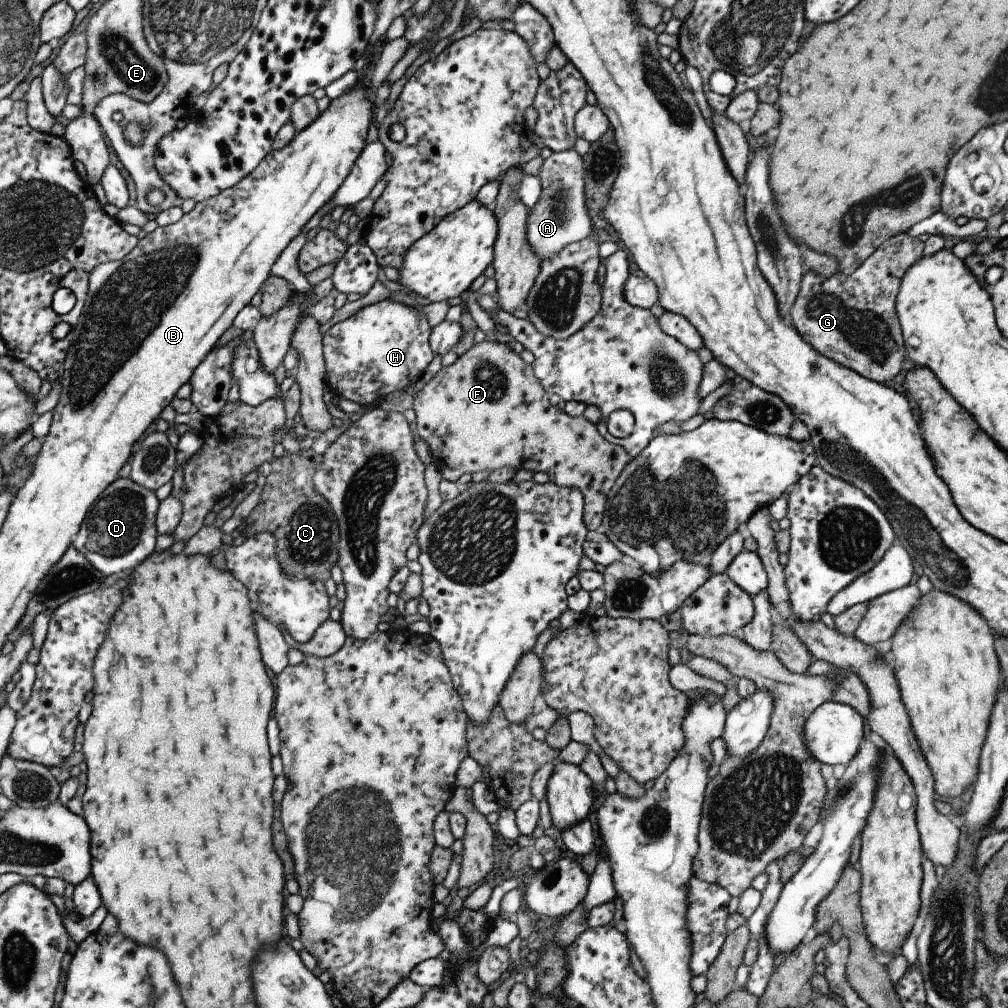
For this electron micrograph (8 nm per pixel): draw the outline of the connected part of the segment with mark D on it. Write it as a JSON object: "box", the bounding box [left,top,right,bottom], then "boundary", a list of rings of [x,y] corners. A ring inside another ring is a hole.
{"box":[71,478,158,577],"boundary":[[[129,478],[116,479],[95,498],[71,546],[104,577],[123,570],[130,572],[153,553],[158,536],[155,526],[157,508],[154,492],[137,486]]]}

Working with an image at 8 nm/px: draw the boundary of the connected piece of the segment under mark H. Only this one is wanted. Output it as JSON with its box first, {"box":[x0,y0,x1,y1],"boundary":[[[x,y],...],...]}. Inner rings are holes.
{"box":[322,299,434,406],"boundary":[[[390,299],[361,308],[343,322],[333,324],[322,335],[327,387],[334,395],[361,406],[379,403],[390,392],[406,390],[421,378],[422,372],[434,357],[428,344],[430,331],[425,314],[417,308]]]}

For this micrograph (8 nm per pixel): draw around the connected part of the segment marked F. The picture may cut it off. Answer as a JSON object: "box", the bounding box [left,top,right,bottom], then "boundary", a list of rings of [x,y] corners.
{"box":[412,340,630,532],"boundary":[[[483,340],[479,344],[473,344],[465,354],[457,357],[451,366],[442,367],[440,370],[437,370],[435,376],[414,396],[412,410],[415,413],[413,427],[416,429],[416,434],[425,442],[431,454],[431,461],[435,467],[439,468],[443,478],[449,481],[455,481],[463,473],[473,474],[474,472],[485,470],[493,471],[504,466],[507,468],[517,468],[517,470],[523,468],[523,470],[531,470],[533,473],[547,472],[551,484],[579,490],[583,498],[582,522],[588,532],[598,531],[598,527],[601,525],[601,518],[603,518],[603,510],[605,510],[606,506],[607,494],[611,486],[615,483],[615,480],[619,477],[621,470],[623,470],[630,460],[630,457],[623,448],[610,444],[599,436],[596,425],[591,424],[591,422],[588,422],[583,417],[571,418],[563,410],[559,410],[554,405],[554,399],[543,391],[539,380],[533,375],[532,366],[525,364],[508,345],[500,344],[497,341]]]}

